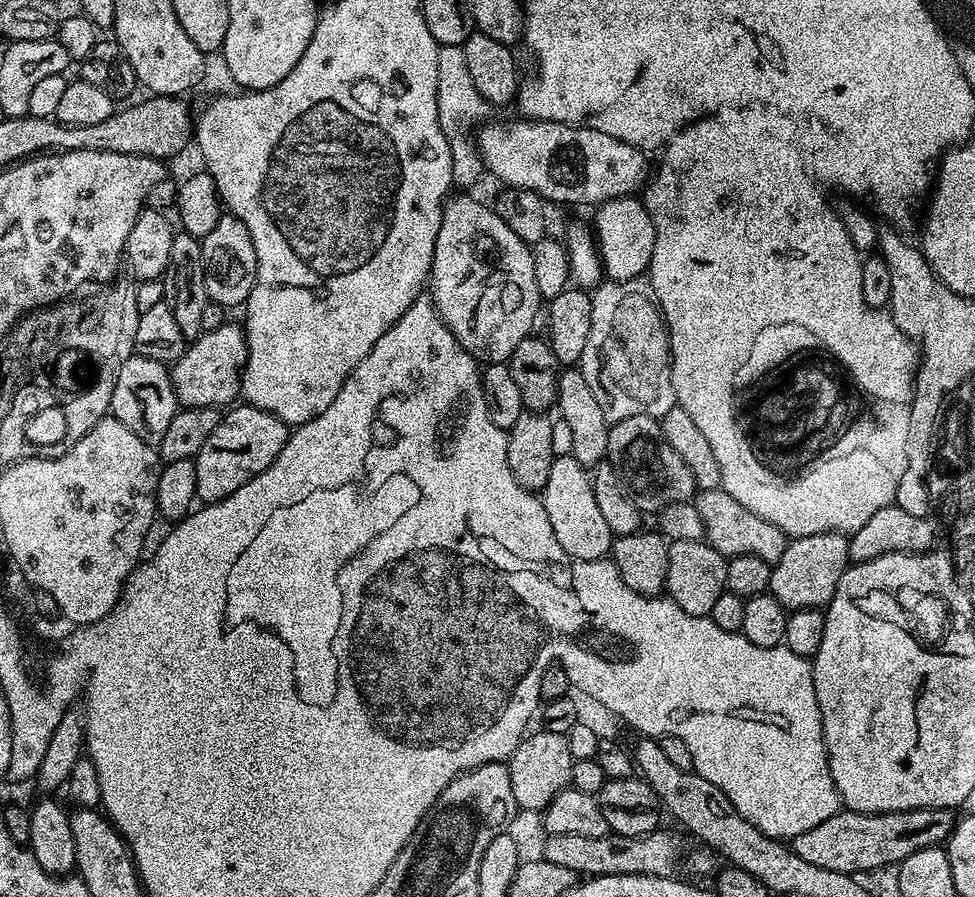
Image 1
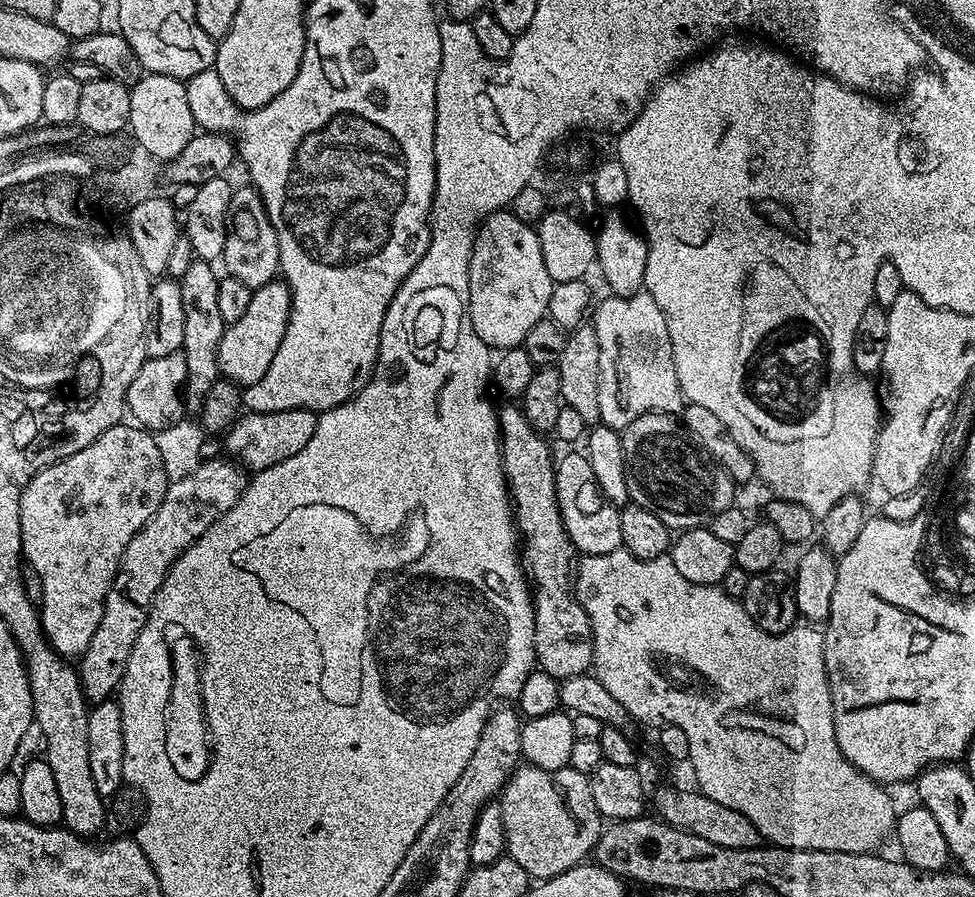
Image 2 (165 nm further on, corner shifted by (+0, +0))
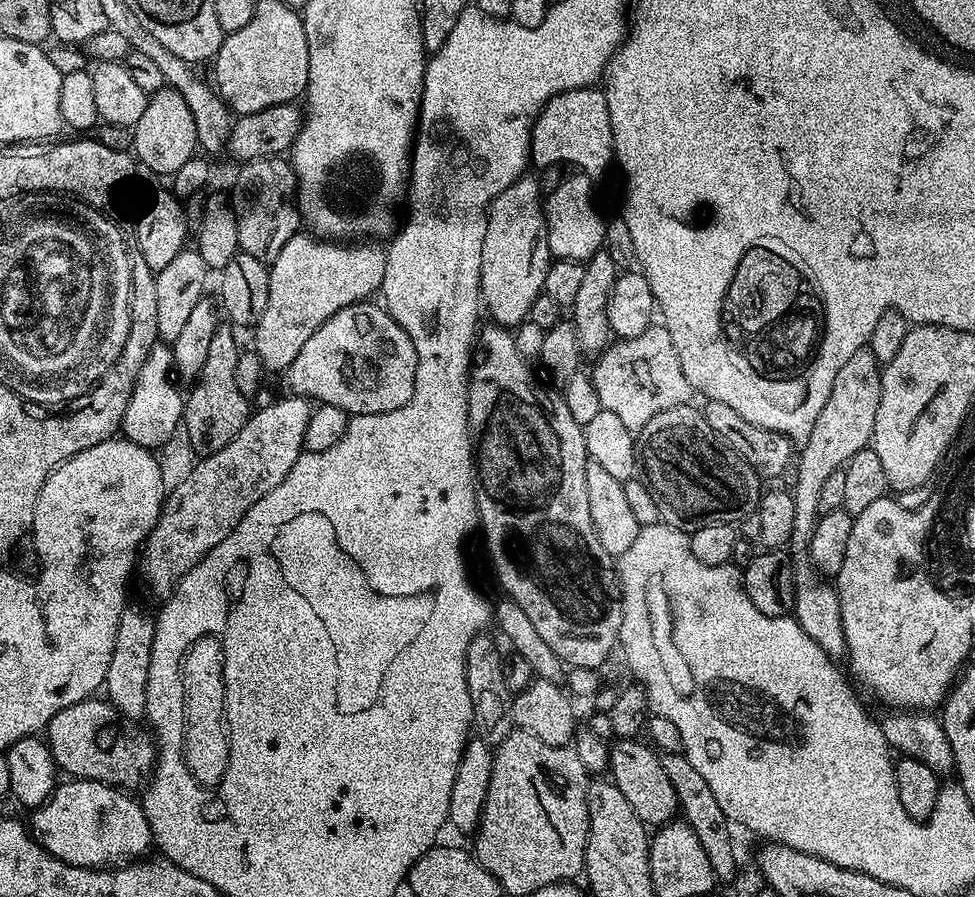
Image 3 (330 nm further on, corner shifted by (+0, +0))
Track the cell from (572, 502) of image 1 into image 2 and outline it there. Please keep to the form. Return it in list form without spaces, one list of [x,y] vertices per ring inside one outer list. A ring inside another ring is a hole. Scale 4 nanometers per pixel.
[[[580,450],[565,451],[568,453],[561,460],[559,457],[556,464],[556,501],[562,514],[562,522],[577,553],[586,556],[610,554],[622,545],[620,508],[611,504],[602,494],[594,478],[594,470],[590,470],[587,455],[583,451],[576,451]]]

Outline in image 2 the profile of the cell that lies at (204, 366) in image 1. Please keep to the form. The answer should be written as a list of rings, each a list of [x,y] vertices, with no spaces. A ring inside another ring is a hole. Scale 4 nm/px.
[[[279,279],[255,289],[250,298],[250,306],[246,306],[246,314],[242,314],[238,322],[229,324],[224,329],[222,342],[218,346],[220,376],[237,386],[258,382],[258,378],[262,378],[262,374],[270,370],[270,362],[274,362],[278,346],[282,346],[282,334],[286,334],[291,309],[292,296],[288,292],[287,284]]]

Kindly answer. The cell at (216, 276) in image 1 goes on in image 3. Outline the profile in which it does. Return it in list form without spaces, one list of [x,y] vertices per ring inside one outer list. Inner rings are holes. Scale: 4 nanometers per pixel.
[[[283,155],[278,156],[259,156],[253,160],[239,165],[240,173],[236,176],[236,185],[233,186],[230,199],[232,209],[238,222],[238,242],[240,251],[246,254],[254,254],[254,258],[270,262],[278,258],[278,250],[290,242],[290,238],[301,231],[302,221],[300,210],[296,206],[296,175],[291,163]]]

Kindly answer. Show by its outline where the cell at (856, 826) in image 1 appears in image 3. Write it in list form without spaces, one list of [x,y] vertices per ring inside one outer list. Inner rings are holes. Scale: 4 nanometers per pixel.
[[[639,739],[611,741],[608,750],[608,772],[613,784],[622,790],[626,802],[634,809],[634,814],[645,826],[663,826],[677,815],[679,799],[676,797],[670,778],[660,765],[660,756],[647,743],[639,744]]]

